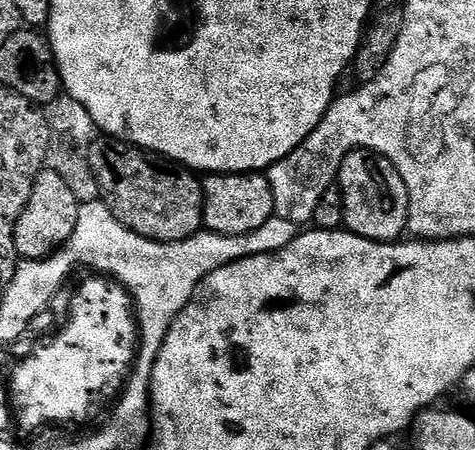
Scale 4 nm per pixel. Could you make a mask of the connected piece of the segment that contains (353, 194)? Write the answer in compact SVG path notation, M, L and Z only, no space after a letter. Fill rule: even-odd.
M352 151L344 158L338 186L344 194L344 227L347 230L375 243L397 242L407 232L410 197L406 181L398 177L398 169L394 169L390 161L373 151Z

